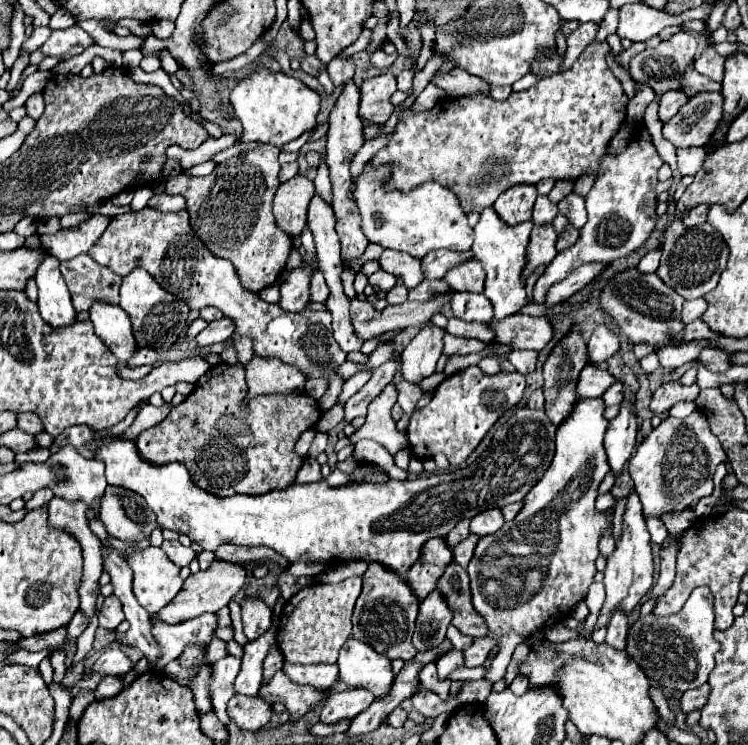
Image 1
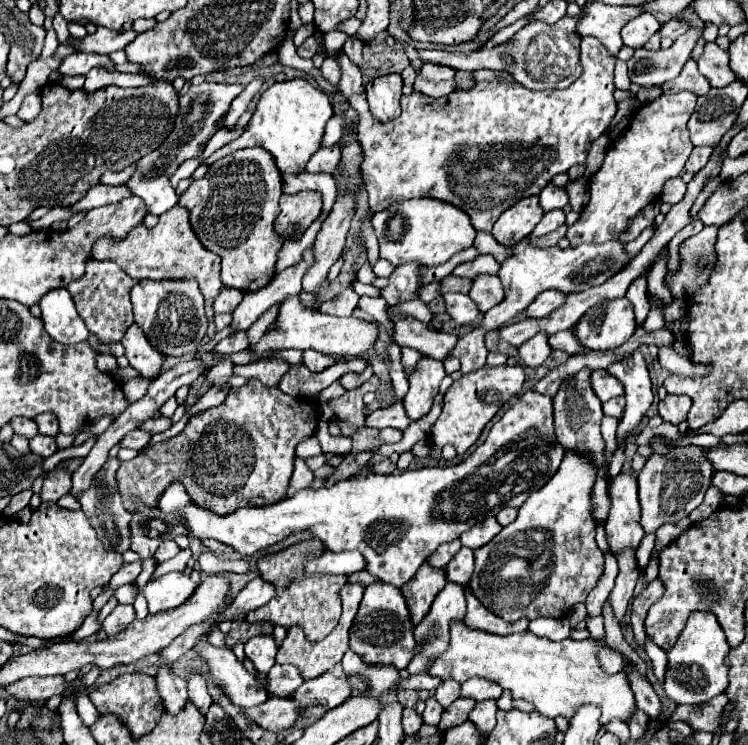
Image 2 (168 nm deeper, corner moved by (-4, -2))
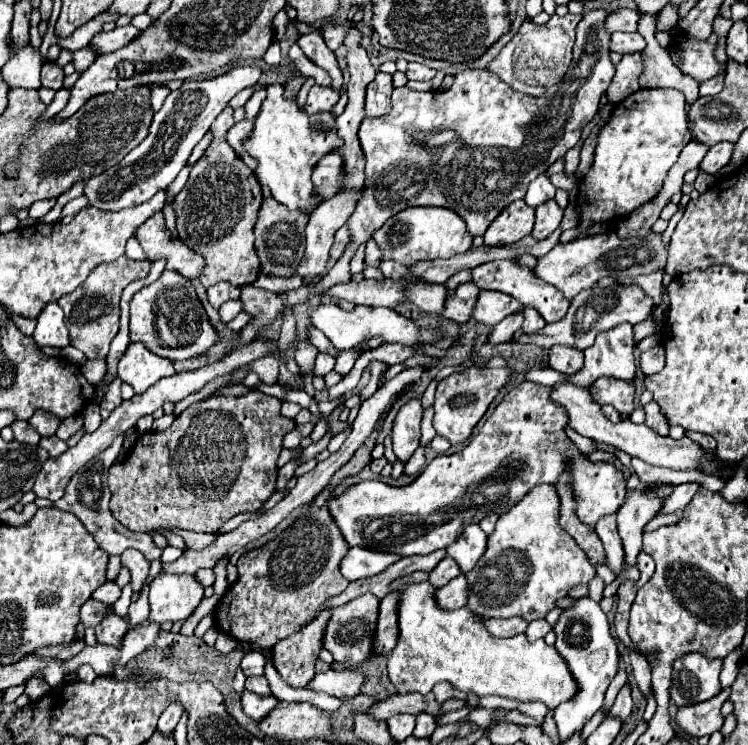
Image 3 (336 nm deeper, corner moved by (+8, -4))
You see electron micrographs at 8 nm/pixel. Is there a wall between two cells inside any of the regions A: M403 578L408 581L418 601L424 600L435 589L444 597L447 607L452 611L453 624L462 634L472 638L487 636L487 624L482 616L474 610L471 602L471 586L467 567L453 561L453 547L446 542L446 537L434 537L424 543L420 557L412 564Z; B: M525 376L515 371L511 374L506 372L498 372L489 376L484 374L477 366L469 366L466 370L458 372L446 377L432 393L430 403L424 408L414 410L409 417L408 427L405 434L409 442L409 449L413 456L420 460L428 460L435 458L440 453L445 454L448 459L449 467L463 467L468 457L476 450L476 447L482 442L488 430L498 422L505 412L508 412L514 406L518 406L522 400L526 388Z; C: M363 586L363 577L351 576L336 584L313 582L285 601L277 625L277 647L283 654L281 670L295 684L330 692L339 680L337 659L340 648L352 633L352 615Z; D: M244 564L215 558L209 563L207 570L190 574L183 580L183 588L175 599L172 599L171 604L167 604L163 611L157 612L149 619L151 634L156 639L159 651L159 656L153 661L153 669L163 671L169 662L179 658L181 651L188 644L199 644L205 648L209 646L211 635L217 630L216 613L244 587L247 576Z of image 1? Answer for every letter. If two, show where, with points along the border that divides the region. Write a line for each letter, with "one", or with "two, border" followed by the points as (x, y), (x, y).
A: two, border (452, 560), (438, 576), (435, 588)
B: one
C: two, border (284, 661), (304, 665), (324, 662), (336, 663)
D: two, border (215, 613), (205, 612), (176, 623), (151, 618)

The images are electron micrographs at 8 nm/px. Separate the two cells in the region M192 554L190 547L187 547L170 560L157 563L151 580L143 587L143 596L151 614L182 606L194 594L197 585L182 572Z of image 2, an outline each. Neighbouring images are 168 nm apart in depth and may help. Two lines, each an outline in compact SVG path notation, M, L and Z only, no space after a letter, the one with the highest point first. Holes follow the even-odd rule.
M190 547L180 550L176 556L170 558L166 562L157 563L157 568L151 576L151 580L155 580L168 572L180 571L182 572L187 567L189 559L192 558L192 551Z
M168 572L155 580L150 580L143 587L148 609L151 614L172 610L182 606L188 600L197 585L184 572Z

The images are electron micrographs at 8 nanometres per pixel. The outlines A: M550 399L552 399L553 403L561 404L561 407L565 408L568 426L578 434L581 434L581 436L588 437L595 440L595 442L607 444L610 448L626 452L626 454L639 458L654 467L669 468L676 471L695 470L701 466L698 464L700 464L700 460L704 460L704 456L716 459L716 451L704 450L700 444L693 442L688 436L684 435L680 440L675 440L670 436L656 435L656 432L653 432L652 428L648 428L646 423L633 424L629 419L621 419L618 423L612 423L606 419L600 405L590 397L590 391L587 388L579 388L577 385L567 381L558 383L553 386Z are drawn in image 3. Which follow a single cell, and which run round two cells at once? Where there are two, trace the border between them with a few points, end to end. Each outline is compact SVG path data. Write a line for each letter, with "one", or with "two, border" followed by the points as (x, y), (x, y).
A: one

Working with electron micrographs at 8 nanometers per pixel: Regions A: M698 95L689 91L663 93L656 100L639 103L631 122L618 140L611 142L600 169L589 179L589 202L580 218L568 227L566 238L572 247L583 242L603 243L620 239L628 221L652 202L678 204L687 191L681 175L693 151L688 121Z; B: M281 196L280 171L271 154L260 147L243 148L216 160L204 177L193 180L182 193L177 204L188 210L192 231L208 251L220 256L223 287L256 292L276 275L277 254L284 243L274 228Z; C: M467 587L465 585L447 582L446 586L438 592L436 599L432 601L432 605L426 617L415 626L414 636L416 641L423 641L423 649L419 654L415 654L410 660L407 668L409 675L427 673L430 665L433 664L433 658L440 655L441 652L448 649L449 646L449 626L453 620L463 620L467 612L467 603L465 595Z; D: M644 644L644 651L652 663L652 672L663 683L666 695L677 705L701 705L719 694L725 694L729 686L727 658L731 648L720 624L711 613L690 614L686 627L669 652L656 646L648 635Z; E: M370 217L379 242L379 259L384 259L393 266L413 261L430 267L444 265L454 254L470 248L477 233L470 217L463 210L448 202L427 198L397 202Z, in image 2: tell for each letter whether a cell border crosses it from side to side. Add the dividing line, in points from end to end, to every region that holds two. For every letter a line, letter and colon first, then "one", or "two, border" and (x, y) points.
A: two, border (680, 177), (671, 177), (663, 185), (659, 200)
B: one
C: one
D: two, border (667, 652), (667, 665), (663, 682)
E: one

